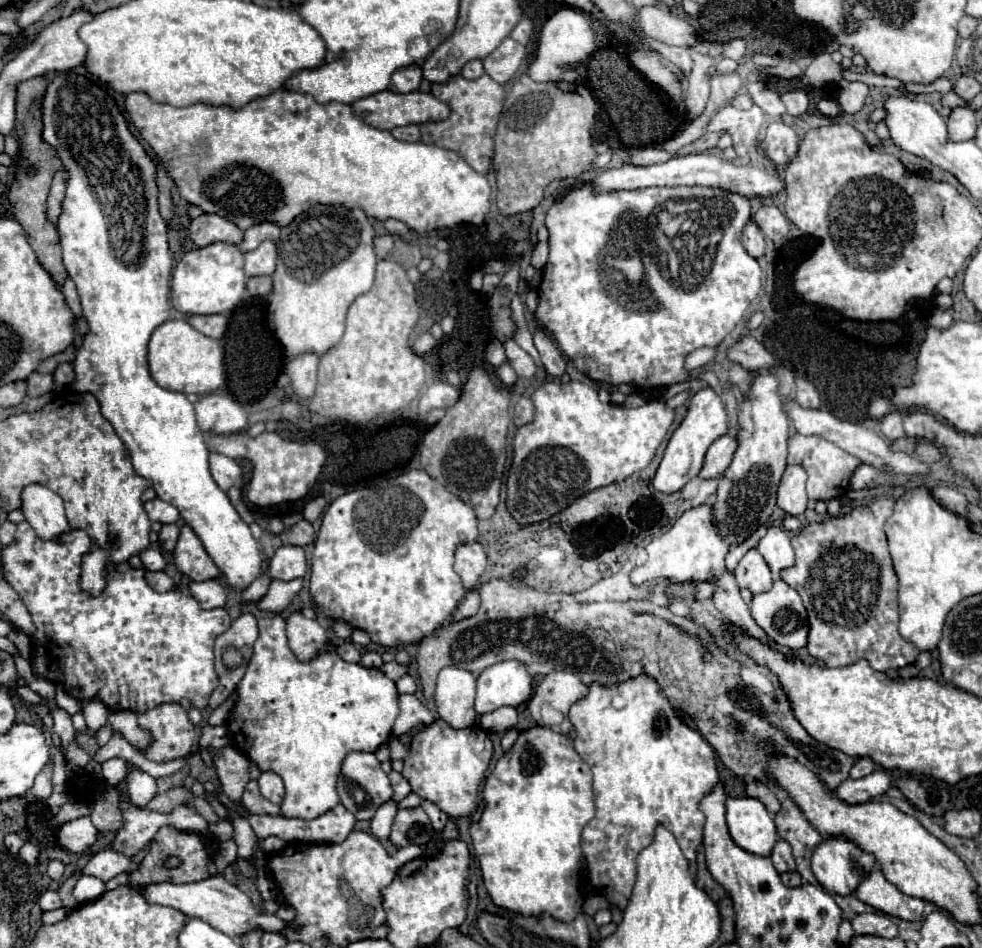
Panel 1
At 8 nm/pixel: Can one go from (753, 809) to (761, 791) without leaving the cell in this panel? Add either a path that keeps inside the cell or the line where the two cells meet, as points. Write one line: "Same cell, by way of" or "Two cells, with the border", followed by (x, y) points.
Two cells, with the border (745, 795), (760, 800), (769, 810), (769, 813), (772, 813), (774, 816)

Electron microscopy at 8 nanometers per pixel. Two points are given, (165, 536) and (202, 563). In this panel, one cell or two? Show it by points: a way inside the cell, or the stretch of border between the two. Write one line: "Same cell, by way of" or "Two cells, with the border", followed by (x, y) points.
Two cells, with the border (173, 553), (174, 548), (176, 547), (176, 542), (180, 537), (181, 524)

